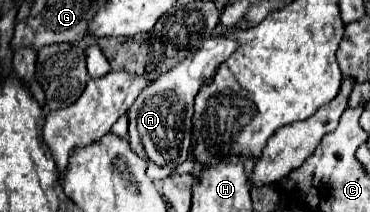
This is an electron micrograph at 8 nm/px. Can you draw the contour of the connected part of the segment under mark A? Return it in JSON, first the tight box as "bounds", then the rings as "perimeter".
{"bounds":[129,38,237,180],"perimeter":[[[209,38],[193,54],[189,54],[181,64],[151,80],[149,86],[133,102],[129,116],[129,144],[133,152],[147,162],[147,174],[153,180],[167,178],[181,162],[187,160],[187,150],[191,144],[191,116],[193,98],[207,78],[213,76],[219,66],[219,54],[223,60],[237,48],[235,42],[223,38]]]}

